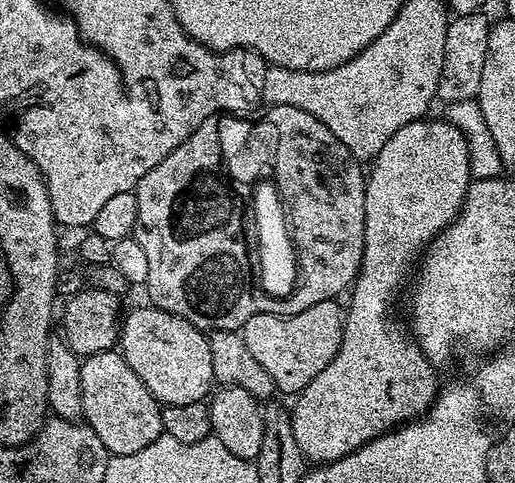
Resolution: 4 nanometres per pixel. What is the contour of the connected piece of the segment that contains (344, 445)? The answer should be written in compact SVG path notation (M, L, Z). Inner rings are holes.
M445 119L430 120L413 121L400 127L369 166L364 195L364 255L358 278L348 293L350 306L347 304L344 309L342 342L332 363L293 398L292 435L296 435L296 443L307 462L329 463L354 453L381 433L421 418L438 398L440 380L434 374L435 366L417 340L407 330L407 334L402 330L400 322L393 321L394 313L390 310L390 304L397 299L406 276L408 281L420 254L462 212L472 180L465 135Z

